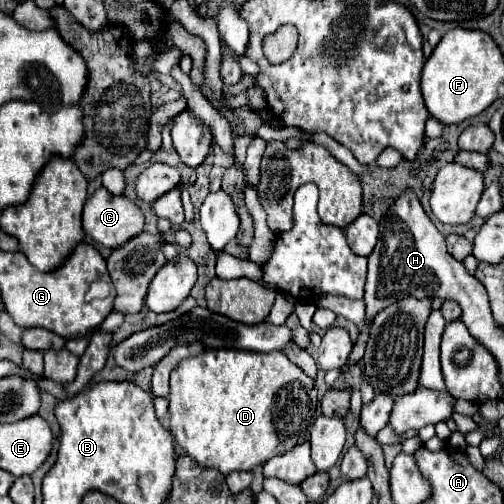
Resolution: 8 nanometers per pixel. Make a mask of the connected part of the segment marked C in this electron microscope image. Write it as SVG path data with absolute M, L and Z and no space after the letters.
M100 188L96 190L86 206L84 206L84 216L82 216L82 226L84 226L84 232L90 234L96 242L100 242L102 246L114 250L118 246L122 246L124 242L132 240L136 234L142 232L144 228L144 214L142 210L132 202L128 200L126 196L112 196L106 188Z

